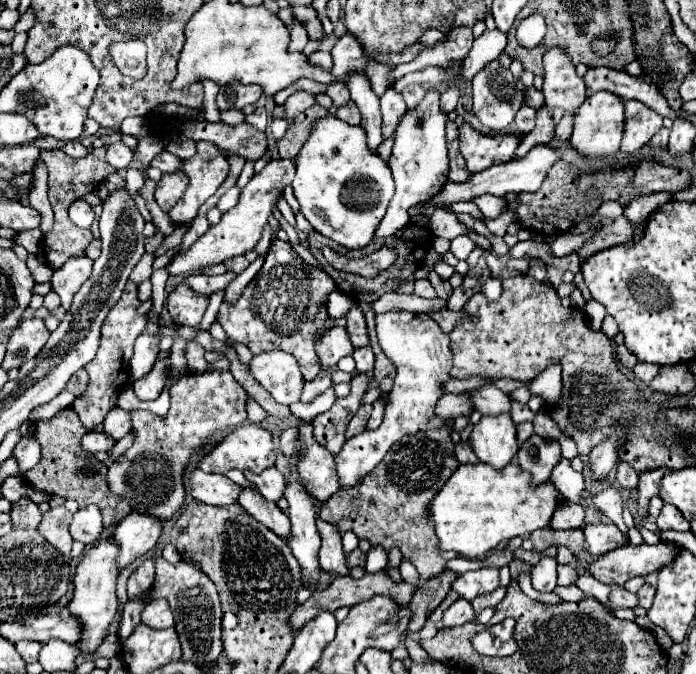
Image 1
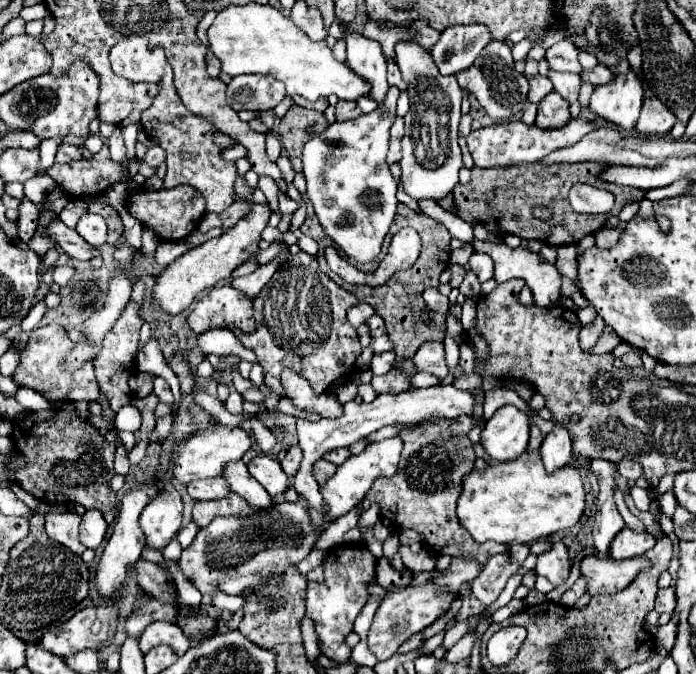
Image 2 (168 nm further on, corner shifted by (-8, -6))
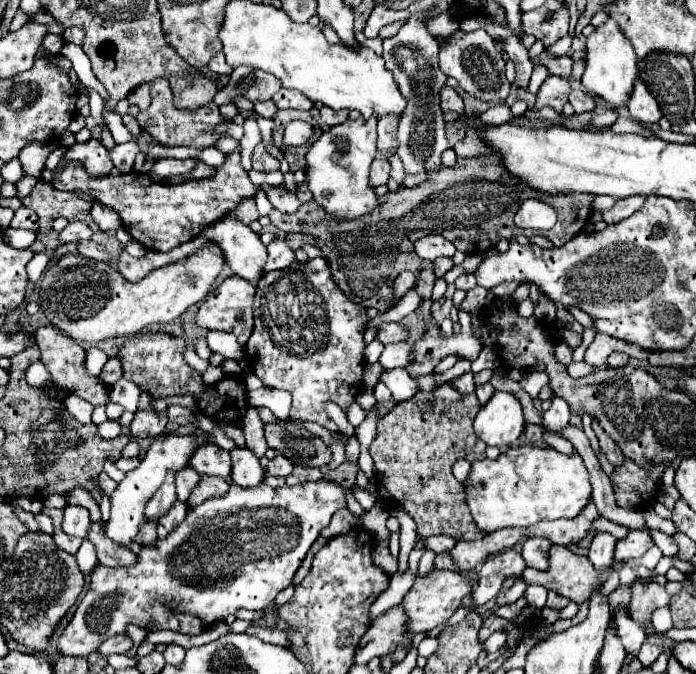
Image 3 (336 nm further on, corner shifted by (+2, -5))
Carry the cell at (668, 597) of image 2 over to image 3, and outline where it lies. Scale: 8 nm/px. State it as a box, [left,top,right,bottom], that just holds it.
[630,580,670,624]

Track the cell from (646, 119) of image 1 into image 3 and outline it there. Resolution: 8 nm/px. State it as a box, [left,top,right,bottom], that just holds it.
[628,78,662,124]

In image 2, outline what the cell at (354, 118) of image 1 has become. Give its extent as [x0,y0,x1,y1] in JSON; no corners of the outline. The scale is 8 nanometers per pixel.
[336,101,362,121]

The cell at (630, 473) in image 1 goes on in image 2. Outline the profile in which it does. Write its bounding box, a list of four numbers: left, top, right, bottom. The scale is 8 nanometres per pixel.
[618,459,642,481]

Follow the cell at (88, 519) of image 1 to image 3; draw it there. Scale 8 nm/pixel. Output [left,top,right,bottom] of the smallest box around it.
[62,504,90,538]

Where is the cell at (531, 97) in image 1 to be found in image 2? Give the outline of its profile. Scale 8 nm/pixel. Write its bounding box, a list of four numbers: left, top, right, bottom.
[528,75,552,103]

